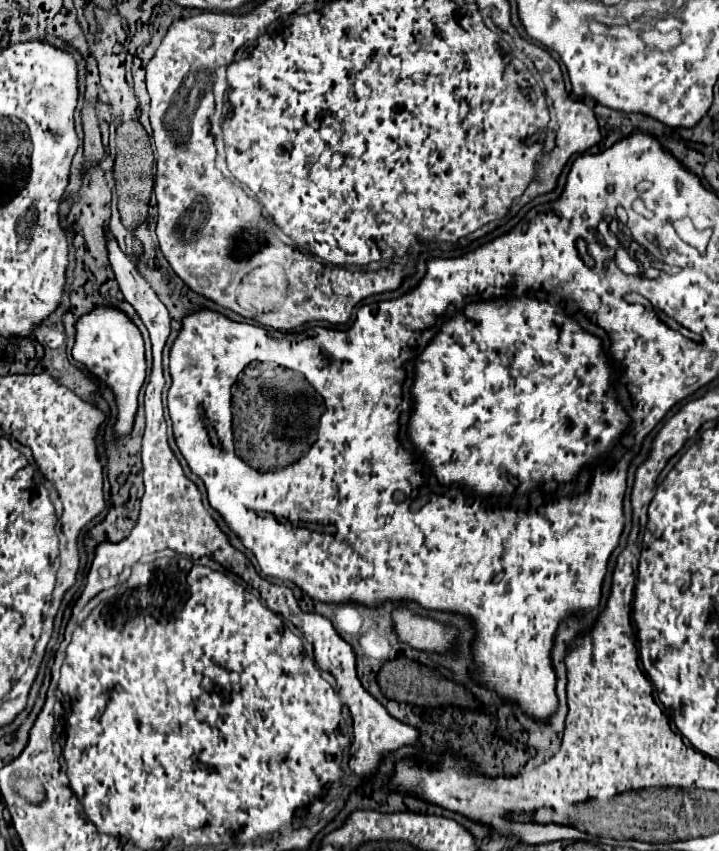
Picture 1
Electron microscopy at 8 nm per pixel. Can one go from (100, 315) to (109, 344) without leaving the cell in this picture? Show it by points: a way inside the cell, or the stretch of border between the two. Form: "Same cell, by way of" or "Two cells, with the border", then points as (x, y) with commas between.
Same cell, by way of (107, 345)

